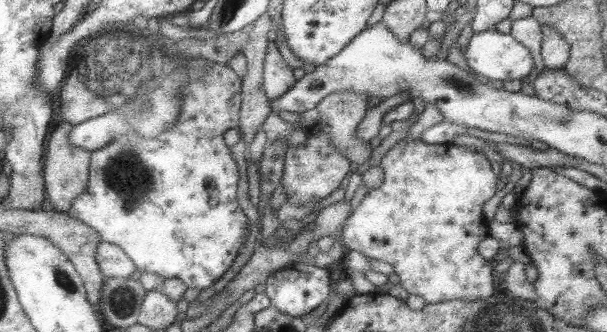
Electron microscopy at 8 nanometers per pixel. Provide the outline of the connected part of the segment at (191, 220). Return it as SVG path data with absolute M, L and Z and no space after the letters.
M211 61L207 71L198 71L189 68L191 79L187 81L187 85L181 91L181 98L184 103L184 115L180 117L180 123L176 127L171 127L172 131L165 131L160 139L146 139L144 135L139 135L135 129L131 133L127 133L112 142L108 147L94 151L93 165L91 166L91 178L89 189L85 191L84 195L78 197L74 202L73 209L68 211L72 217L81 219L90 227L100 232L103 241L114 243L123 247L132 259L137 263L142 273L159 273L167 278L179 277L189 283L189 287L195 289L206 289L212 287L216 281L230 269L234 258L238 255L239 249L245 243L247 235L247 226L250 225L250 220L242 213L242 209L238 207L238 199L236 199L236 189L238 189L238 167L236 161L232 159L224 139L224 133L228 129L238 127L240 125L240 87L243 86L240 77L234 73L228 63L218 63Z

